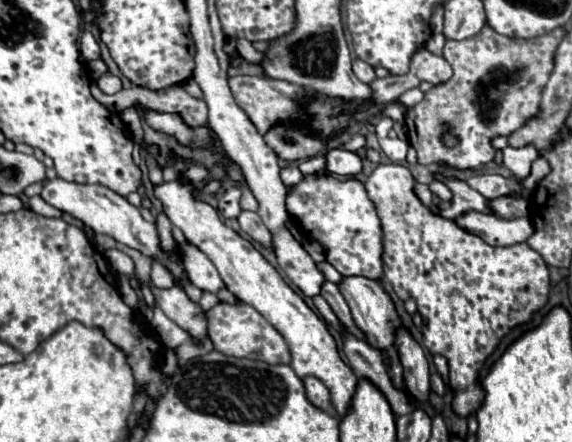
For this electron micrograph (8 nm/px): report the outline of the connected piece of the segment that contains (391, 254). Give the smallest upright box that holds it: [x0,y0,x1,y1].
[366,163,550,417]

